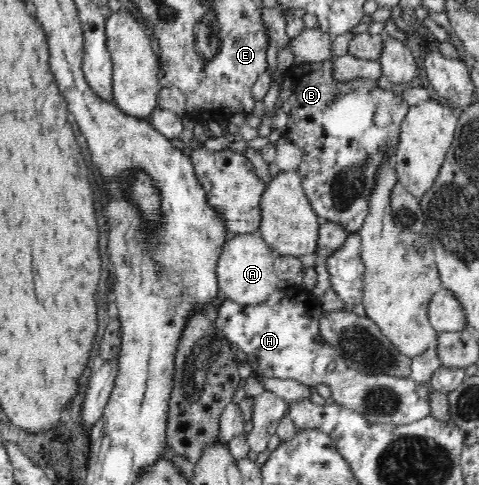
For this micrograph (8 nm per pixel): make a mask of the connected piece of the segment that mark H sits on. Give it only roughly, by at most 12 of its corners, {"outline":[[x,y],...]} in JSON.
{"outline":[[297,284],[215,325],[263,378],[330,387],[368,425],[431,415],[408,377],[348,366]]}

